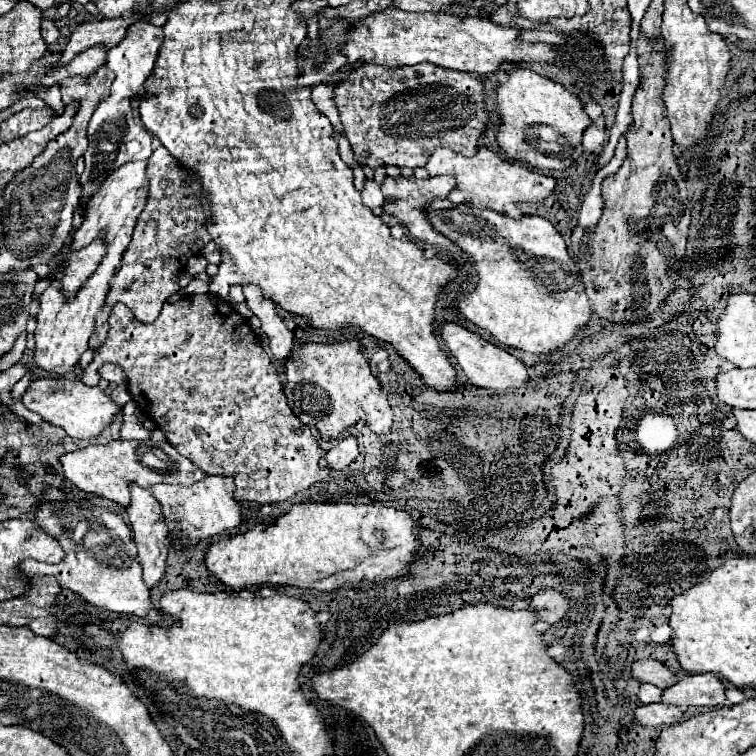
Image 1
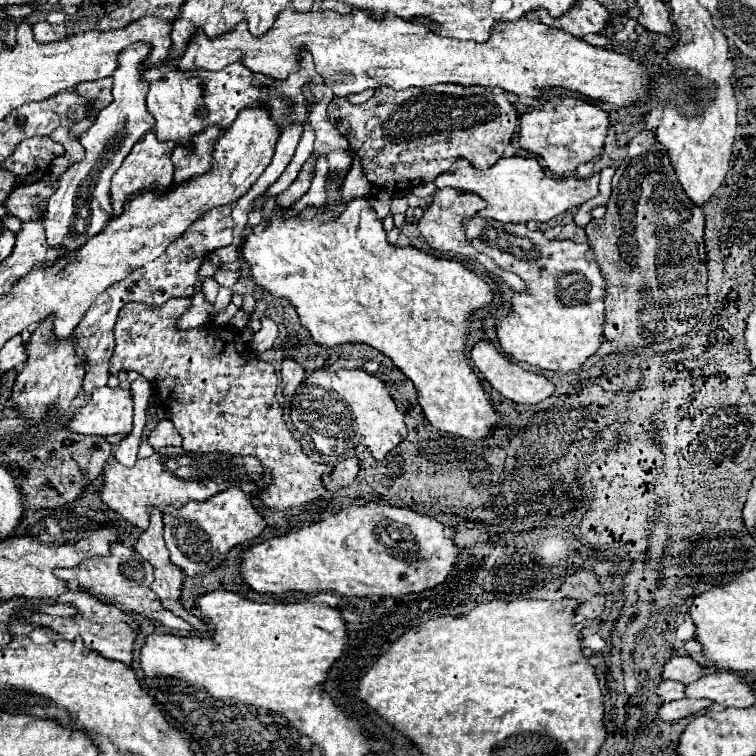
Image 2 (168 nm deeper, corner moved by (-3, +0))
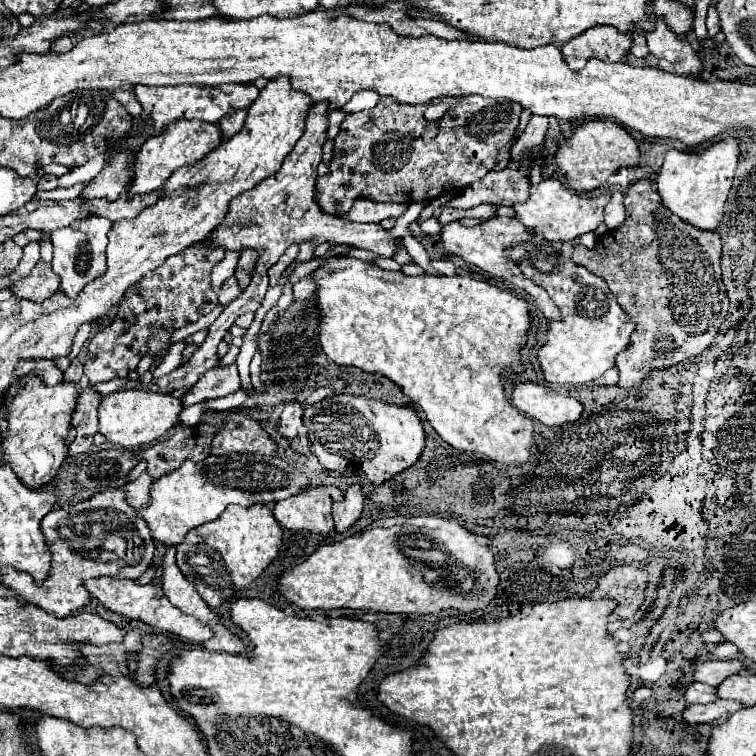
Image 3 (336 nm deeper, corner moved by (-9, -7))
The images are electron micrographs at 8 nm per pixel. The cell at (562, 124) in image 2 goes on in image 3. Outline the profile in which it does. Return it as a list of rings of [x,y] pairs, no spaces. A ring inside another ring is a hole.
[[[584,120],[570,138],[562,138],[556,142],[558,152],[554,156],[556,166],[564,172],[564,184],[572,190],[594,190],[598,186],[606,186],[608,176],[620,166],[636,166],[638,164],[638,144],[636,140],[612,120]]]

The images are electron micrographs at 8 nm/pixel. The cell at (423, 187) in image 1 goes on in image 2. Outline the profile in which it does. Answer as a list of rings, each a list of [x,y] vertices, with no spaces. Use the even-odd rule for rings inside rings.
[[[442,189],[442,191],[436,191],[436,199],[434,199],[432,207],[430,207],[428,211],[424,211],[424,215],[422,215],[420,223],[418,223],[418,225],[420,225],[420,233],[422,233],[422,237],[428,241],[428,245],[430,245],[432,249],[436,249],[436,251],[446,251],[446,253],[452,251],[452,253],[458,253],[458,255],[474,257],[476,261],[482,261],[482,265],[484,265],[490,273],[494,273],[494,275],[506,275],[502,281],[508,283],[510,289],[514,289],[514,291],[526,291],[526,285],[524,285],[520,279],[514,277],[514,281],[512,281],[512,273],[502,273],[502,269],[500,269],[490,257],[486,257],[486,255],[478,253],[476,249],[472,249],[472,243],[470,243],[468,237],[466,237],[464,221],[476,217],[484,207],[486,207],[486,205],[484,205],[484,199],[480,199],[476,193],[464,193],[464,195],[460,195],[460,191],[456,191],[456,189]]]

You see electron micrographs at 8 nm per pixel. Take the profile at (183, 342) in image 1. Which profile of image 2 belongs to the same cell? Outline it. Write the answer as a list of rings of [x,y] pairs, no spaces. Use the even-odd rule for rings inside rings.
[[[168,299],[164,307],[148,307],[144,303],[128,303],[120,309],[114,337],[116,349],[112,355],[112,375],[120,371],[136,371],[150,379],[154,387],[154,397],[160,401],[160,407],[172,413],[172,423],[182,435],[182,447],[190,453],[228,453],[228,455],[252,455],[264,463],[266,469],[272,471],[272,483],[258,493],[262,503],[274,511],[284,511],[290,507],[298,507],[316,499],[326,497],[326,489],[322,477],[332,473],[330,465],[314,463],[302,449],[294,435],[288,431],[280,403],[276,401],[276,371],[270,363],[264,361],[248,361],[250,347],[244,343],[242,335],[232,327],[216,327],[212,323],[178,331],[178,317],[190,307],[190,299]]]

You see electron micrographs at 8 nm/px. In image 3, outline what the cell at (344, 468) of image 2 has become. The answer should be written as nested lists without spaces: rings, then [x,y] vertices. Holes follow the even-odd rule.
[[[352,484],[346,492],[344,492],[344,500],[336,502],[332,506],[332,516],[334,516],[334,524],[338,532],[344,532],[346,528],[350,528],[362,514],[364,508],[364,496],[360,490],[360,484]]]

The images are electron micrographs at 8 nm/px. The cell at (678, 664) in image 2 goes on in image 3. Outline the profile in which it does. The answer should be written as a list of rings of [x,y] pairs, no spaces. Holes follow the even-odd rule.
[[[724,660],[724,662],[702,662],[696,664],[692,676],[696,682],[704,682],[708,686],[718,686],[722,680],[726,680],[732,674],[738,674],[744,670],[744,664],[740,660]]]

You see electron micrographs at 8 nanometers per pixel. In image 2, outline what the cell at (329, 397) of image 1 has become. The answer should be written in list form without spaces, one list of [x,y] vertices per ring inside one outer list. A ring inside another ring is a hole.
[[[354,369],[354,371],[340,371],[340,373],[330,373],[330,371],[312,371],[310,377],[296,389],[292,403],[290,403],[290,417],[294,427],[300,433],[308,433],[314,441],[314,449],[322,455],[330,455],[330,457],[342,457],[346,451],[364,445],[376,461],[382,461],[394,447],[398,447],[404,437],[408,435],[406,423],[404,423],[404,415],[398,411],[394,399],[390,397],[390,393],[386,391],[384,383],[362,371],[362,369]]]

